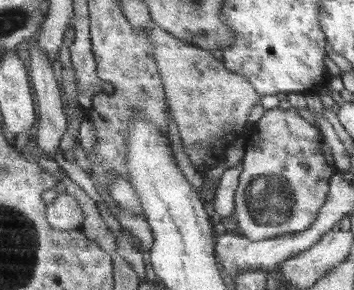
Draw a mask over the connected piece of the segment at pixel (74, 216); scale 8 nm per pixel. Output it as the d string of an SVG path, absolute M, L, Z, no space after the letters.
M70 193L59 194L53 203L48 204L48 220L51 227L62 233L81 231L86 221L80 201Z

